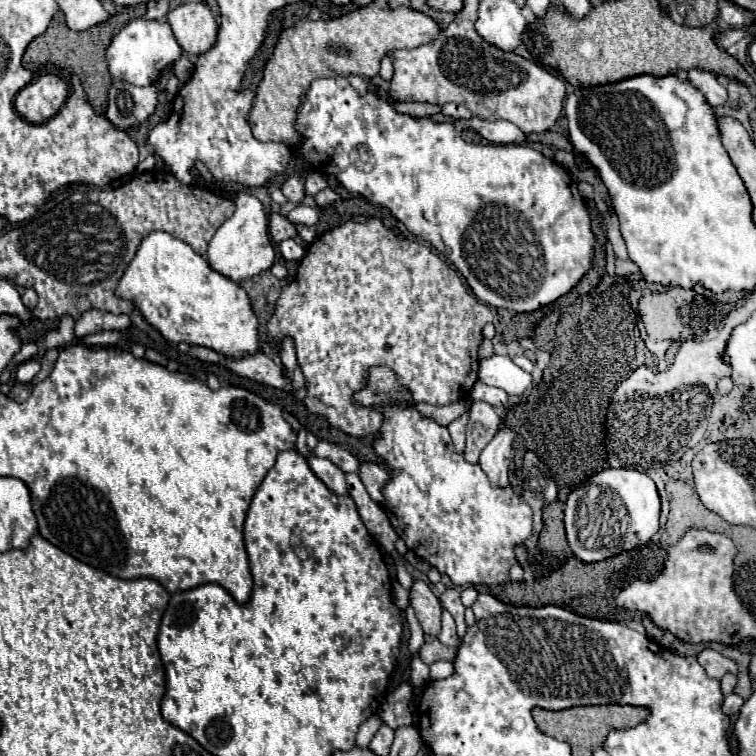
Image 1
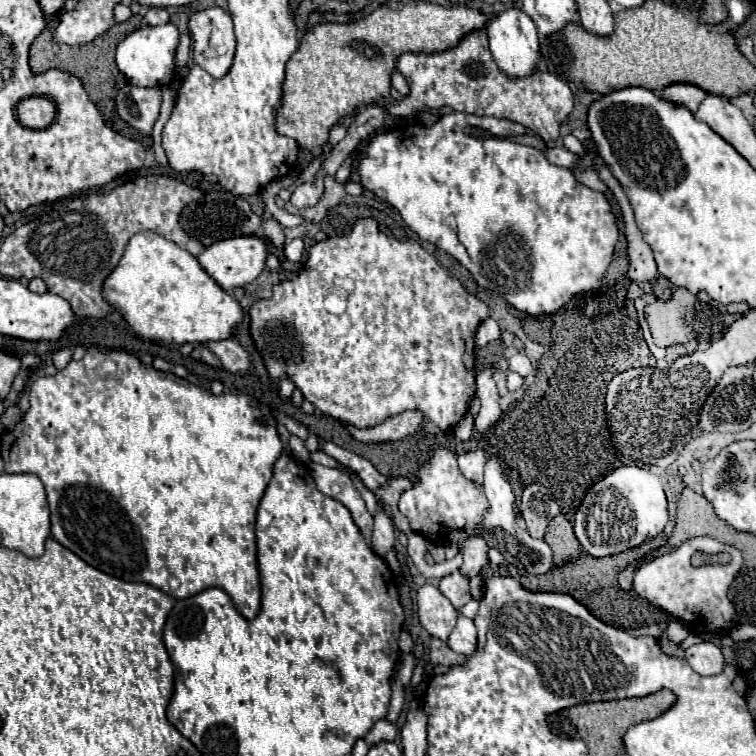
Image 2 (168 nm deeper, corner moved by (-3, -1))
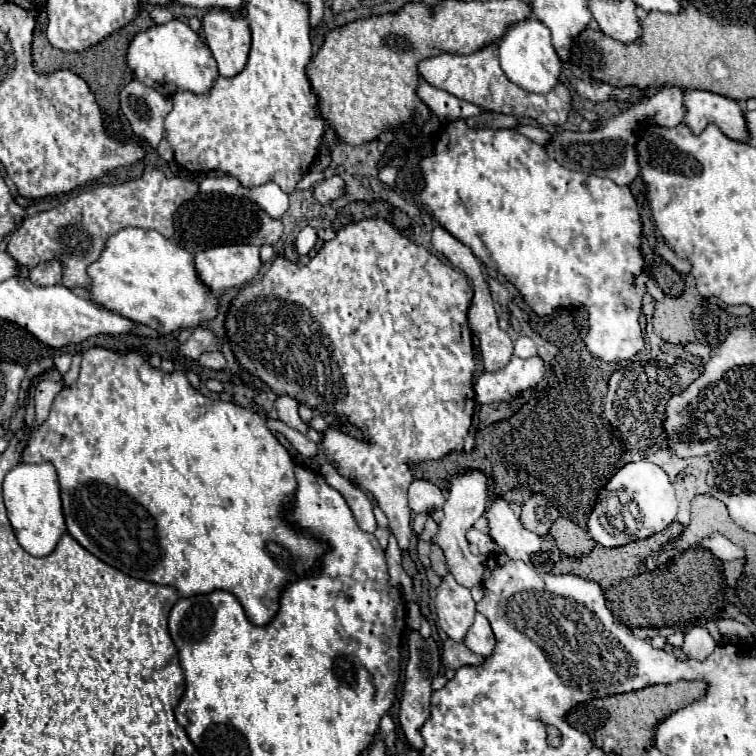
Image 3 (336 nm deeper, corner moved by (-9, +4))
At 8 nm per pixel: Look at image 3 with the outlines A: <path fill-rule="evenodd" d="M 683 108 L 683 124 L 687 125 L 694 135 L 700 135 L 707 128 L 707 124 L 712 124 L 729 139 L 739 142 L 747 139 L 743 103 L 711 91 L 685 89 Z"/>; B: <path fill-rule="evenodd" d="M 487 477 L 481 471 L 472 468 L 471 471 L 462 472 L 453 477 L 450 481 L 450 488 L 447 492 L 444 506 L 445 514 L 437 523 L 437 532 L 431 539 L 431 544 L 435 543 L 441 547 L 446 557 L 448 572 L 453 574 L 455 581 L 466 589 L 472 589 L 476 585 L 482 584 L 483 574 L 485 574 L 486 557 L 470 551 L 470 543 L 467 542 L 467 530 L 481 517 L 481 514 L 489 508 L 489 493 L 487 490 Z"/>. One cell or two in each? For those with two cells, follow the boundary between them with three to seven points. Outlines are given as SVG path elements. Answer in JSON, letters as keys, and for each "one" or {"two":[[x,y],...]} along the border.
{"A":"one","B":"one"}

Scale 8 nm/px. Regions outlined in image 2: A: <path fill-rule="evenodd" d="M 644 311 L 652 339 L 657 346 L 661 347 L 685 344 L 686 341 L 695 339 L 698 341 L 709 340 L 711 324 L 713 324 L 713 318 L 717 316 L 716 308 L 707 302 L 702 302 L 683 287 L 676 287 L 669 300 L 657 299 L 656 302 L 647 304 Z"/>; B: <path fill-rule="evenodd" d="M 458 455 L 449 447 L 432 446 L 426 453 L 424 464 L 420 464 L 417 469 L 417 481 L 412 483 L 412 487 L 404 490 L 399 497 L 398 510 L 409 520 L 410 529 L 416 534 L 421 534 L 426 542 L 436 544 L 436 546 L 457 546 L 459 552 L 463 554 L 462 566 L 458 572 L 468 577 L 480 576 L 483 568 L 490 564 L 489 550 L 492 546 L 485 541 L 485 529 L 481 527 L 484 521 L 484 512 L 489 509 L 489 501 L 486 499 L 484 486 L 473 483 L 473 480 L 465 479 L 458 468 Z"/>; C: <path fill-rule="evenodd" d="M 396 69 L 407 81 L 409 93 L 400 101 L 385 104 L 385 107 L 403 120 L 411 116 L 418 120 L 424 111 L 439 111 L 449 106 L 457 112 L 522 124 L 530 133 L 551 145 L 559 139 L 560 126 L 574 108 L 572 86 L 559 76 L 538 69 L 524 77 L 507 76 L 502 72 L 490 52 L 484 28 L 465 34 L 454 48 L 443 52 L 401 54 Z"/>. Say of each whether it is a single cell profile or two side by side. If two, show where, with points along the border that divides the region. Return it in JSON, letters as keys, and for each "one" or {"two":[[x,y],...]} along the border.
{"A":"one","B":"one","C":"one"}

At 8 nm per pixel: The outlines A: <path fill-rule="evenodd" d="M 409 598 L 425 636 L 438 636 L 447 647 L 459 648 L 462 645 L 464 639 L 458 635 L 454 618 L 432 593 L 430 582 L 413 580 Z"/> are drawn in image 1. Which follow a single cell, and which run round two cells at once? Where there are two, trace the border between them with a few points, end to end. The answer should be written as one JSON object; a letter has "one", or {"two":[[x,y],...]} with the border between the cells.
{"A":{"two":[[443,609],[441,611],[441,628],[437,635]]}}

